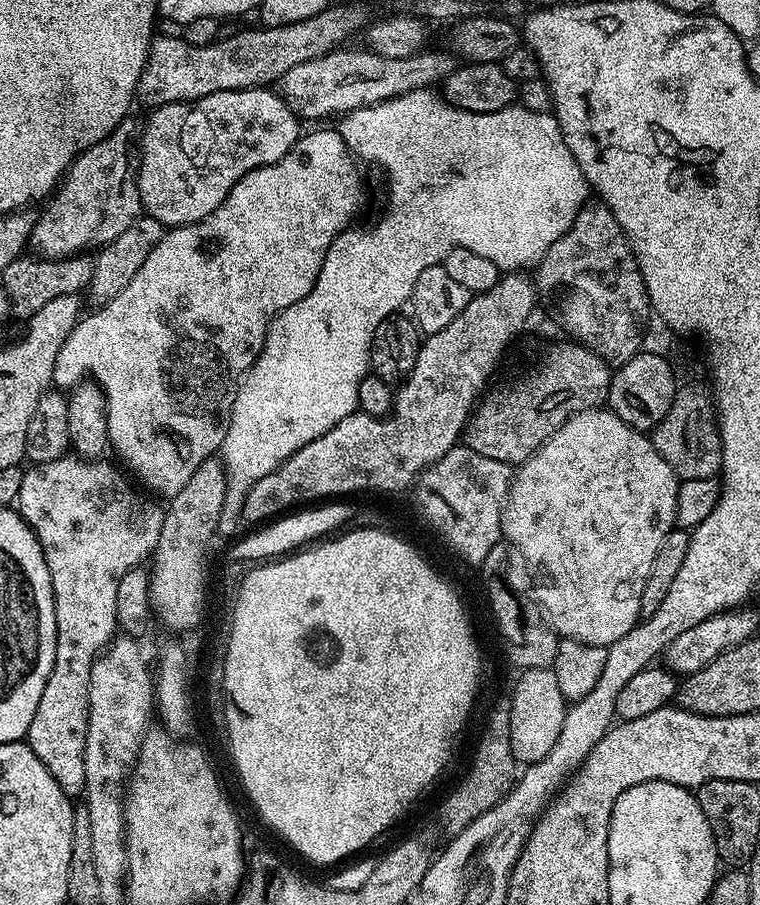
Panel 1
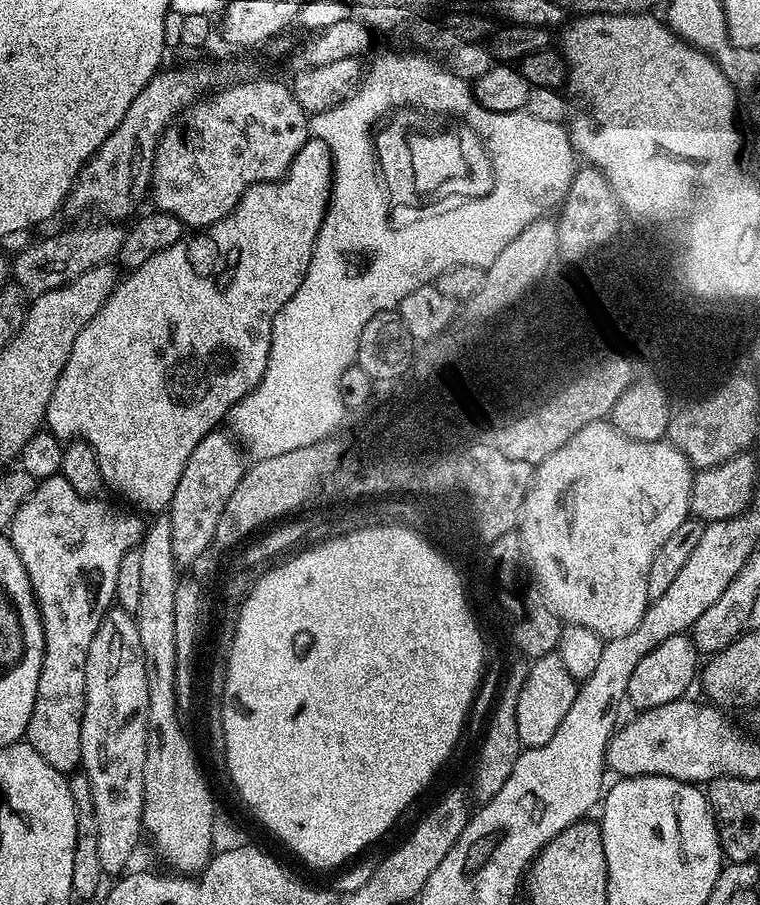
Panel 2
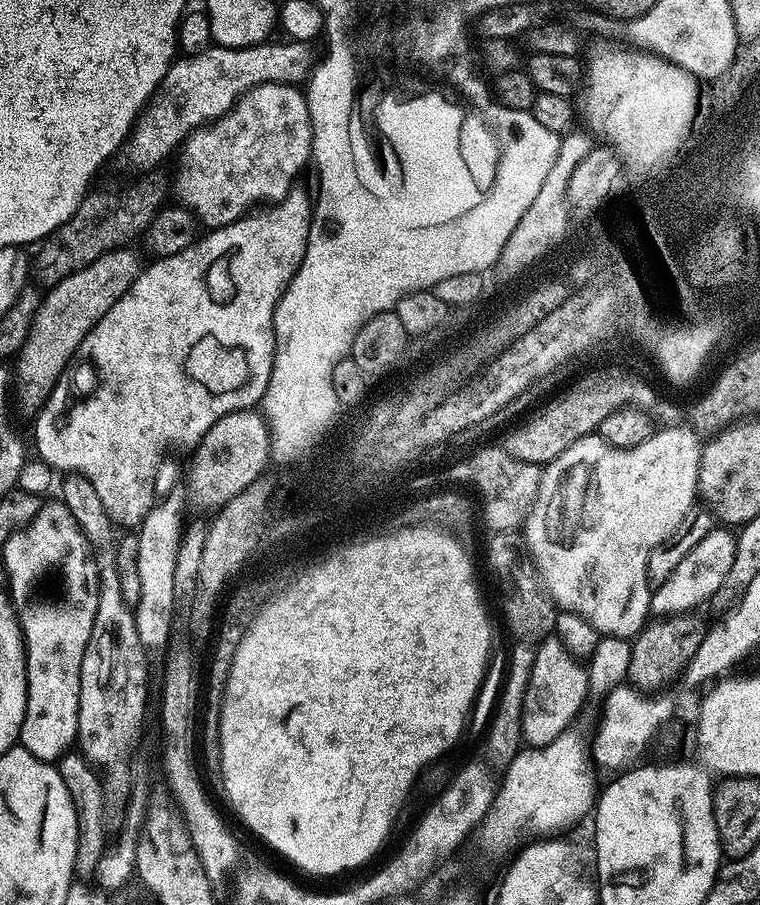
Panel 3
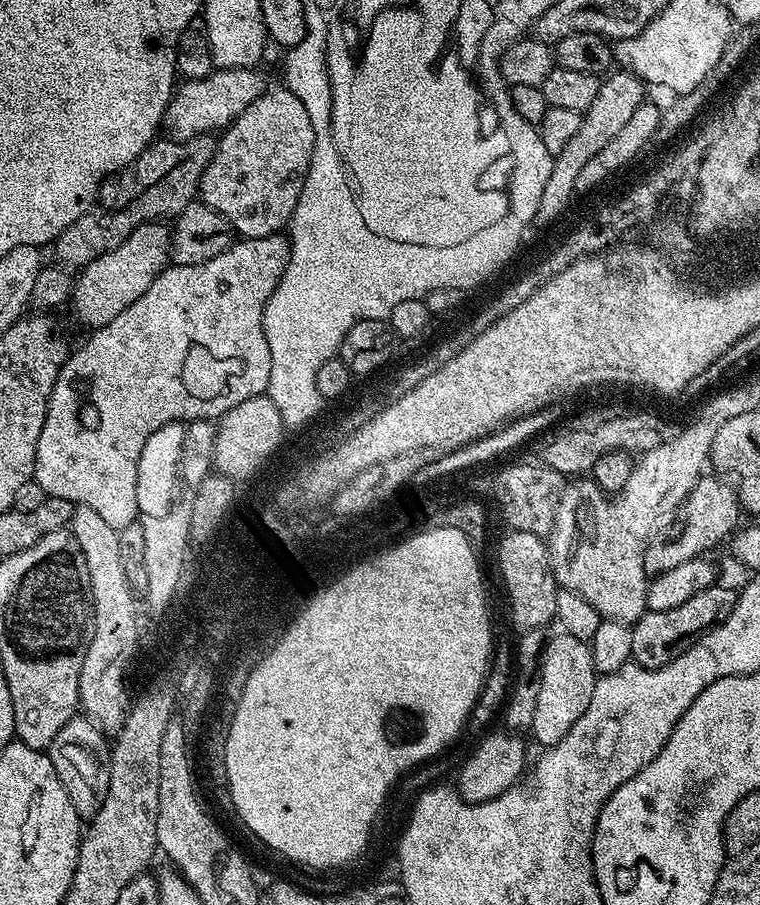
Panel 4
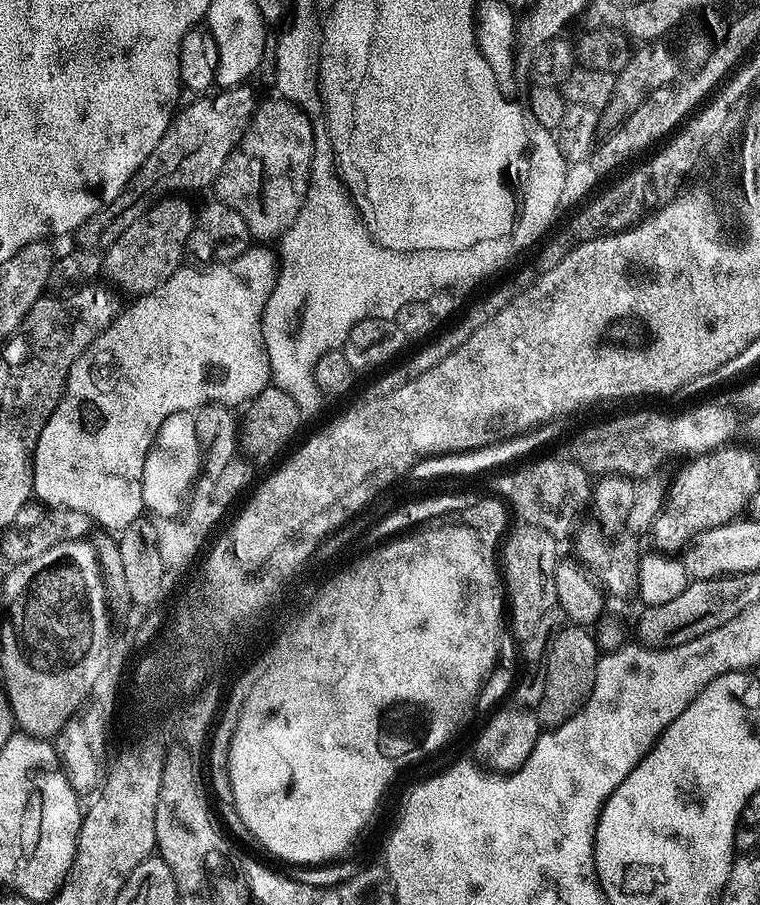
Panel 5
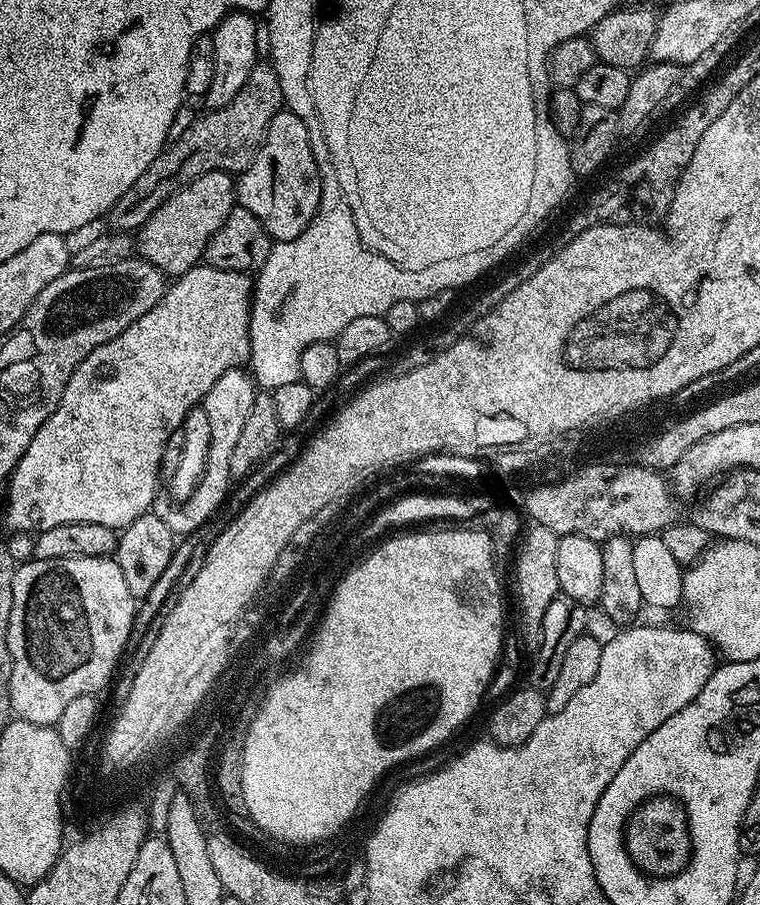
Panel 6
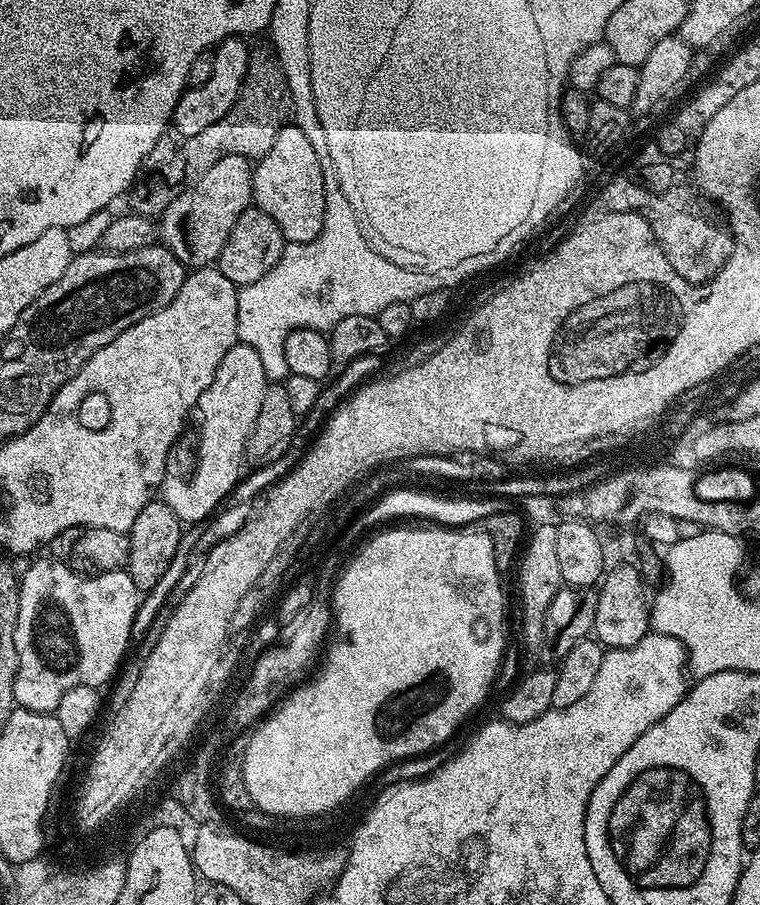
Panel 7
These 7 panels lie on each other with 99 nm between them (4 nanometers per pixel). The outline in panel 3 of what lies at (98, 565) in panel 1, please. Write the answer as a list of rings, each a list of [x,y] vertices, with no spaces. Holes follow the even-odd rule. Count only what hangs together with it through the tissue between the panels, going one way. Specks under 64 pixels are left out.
[[[63,502],[41,503],[36,517],[2,545],[2,552],[4,572],[8,575],[6,592],[23,637],[24,670],[27,676],[27,696],[18,744],[19,747],[30,750],[34,758],[55,762],[76,740],[80,667],[86,646],[90,642],[90,634],[94,630],[94,614],[98,614],[96,565],[90,559],[88,541],[84,539],[80,527]]]

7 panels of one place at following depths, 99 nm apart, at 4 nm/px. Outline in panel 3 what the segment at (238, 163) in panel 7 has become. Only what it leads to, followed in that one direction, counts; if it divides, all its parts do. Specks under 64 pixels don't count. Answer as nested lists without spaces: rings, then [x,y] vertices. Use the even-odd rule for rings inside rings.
[[[128,246],[110,250],[102,254],[102,258],[94,258],[90,266],[82,266],[82,270],[62,278],[43,293],[30,334],[14,358],[14,376],[20,379],[20,396],[26,407],[35,409],[48,399],[82,338],[90,334],[102,314],[106,314],[118,298],[132,289],[132,283],[138,278],[142,267],[139,254],[132,250]]]

